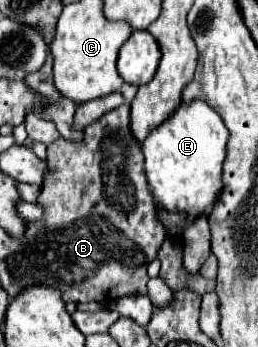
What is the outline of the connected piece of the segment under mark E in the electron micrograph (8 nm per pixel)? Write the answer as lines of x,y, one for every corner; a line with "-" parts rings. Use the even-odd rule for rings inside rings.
204,102
182,104
170,122
158,126
158,130
146,138
146,144
142,144
146,178
156,206
170,212
182,210
186,222
210,214
224,188
222,164
226,158
228,136
222,118

